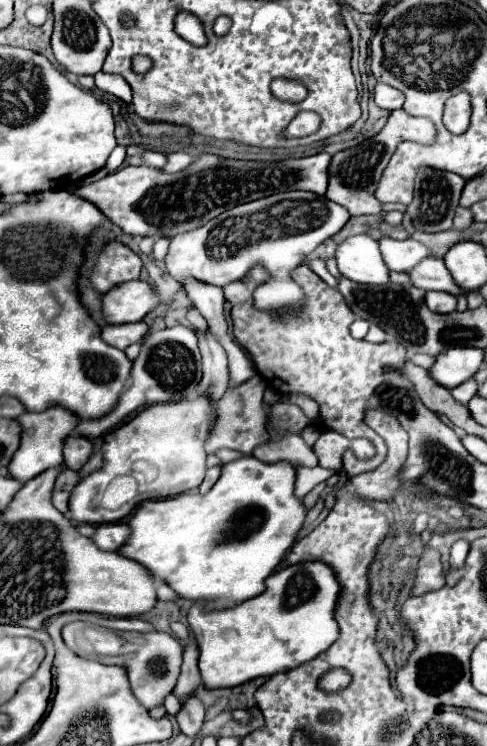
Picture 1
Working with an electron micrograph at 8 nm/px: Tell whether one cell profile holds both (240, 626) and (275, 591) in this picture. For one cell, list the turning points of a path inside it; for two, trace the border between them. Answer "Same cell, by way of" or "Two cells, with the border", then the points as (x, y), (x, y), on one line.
Same cell, by way of (240, 625)

